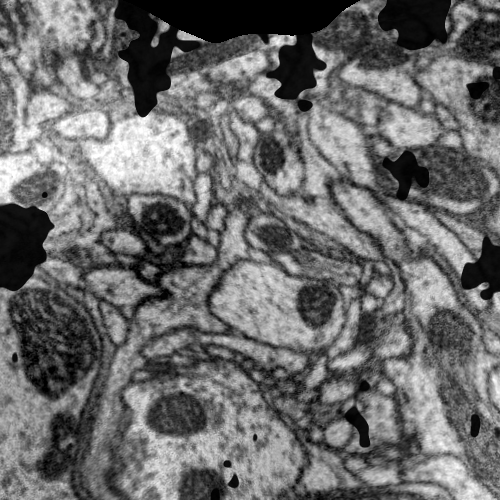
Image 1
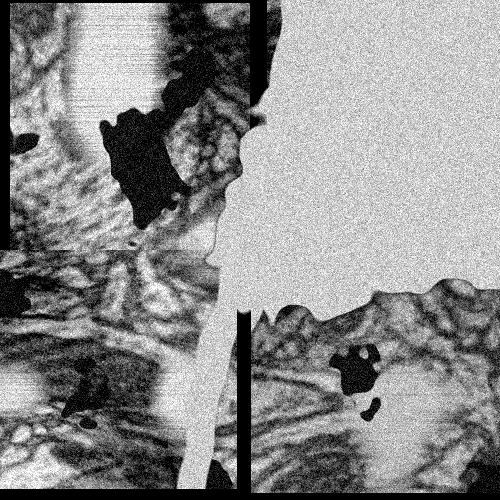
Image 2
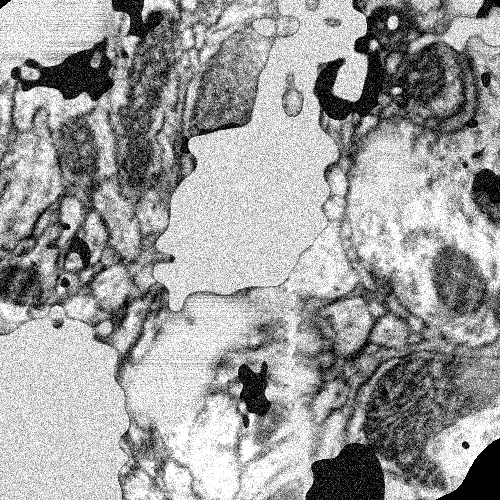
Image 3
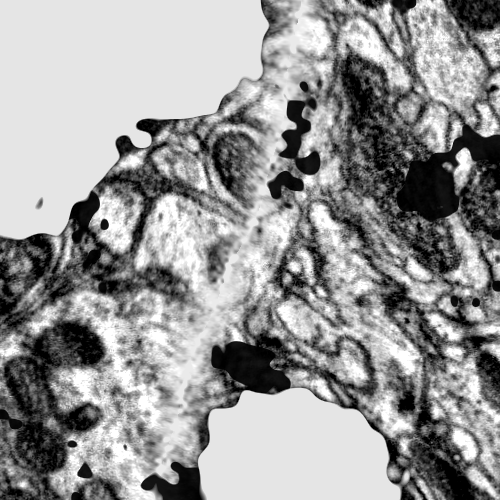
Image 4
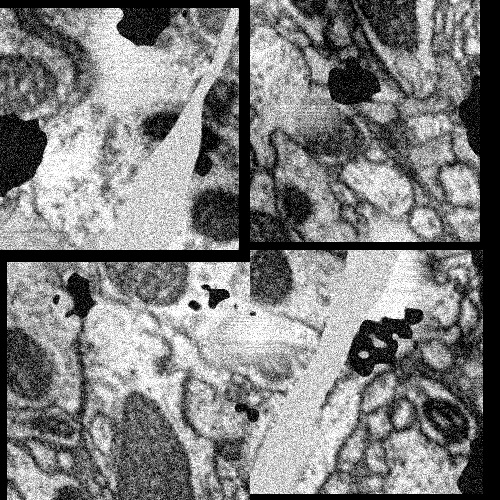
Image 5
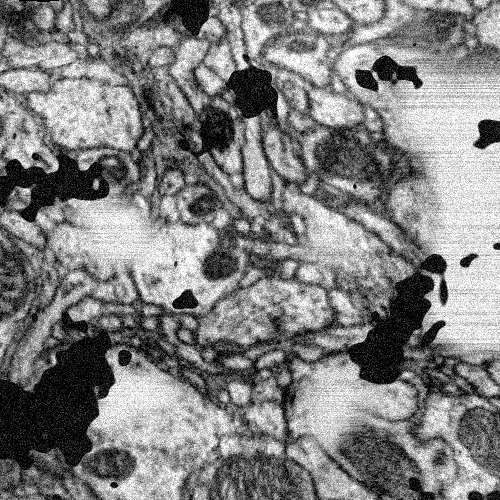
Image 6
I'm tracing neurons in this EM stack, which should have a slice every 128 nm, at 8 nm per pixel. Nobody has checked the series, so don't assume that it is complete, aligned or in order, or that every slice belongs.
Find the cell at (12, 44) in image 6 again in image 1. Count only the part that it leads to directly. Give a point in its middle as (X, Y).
(110, 92)

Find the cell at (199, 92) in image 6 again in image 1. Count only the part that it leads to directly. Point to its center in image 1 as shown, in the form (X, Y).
(248, 136)

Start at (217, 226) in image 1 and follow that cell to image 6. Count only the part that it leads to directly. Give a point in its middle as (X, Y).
(174, 181)

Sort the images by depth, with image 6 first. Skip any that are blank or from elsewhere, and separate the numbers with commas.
6, 1, 2, 5, 3, 4

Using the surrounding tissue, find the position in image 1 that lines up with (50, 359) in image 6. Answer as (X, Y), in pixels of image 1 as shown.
(140, 402)

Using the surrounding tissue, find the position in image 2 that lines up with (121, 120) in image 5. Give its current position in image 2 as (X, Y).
(67, 175)

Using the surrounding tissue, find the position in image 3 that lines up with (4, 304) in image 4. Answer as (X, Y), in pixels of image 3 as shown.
(454, 370)

